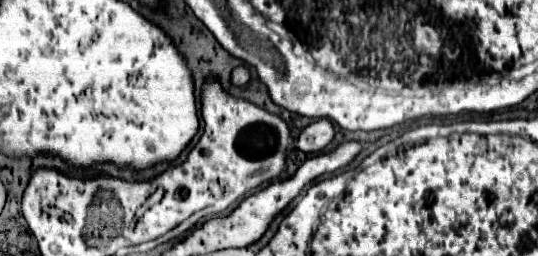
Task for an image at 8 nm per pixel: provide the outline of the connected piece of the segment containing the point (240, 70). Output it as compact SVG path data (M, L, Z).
M238 65L234 71L232 71L232 83L234 85L246 85L250 81L250 71L246 65Z

